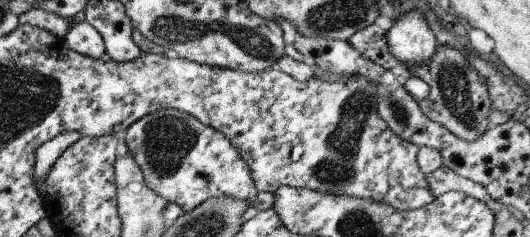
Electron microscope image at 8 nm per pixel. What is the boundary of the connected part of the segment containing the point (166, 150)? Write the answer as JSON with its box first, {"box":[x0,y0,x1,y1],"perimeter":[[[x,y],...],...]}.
{"box":[125,109,258,212],"perimeter":[[[177,109],[147,114],[127,129],[125,143],[141,167],[145,182],[168,203],[189,212],[210,198],[251,201],[258,190],[240,152],[213,127]]]}

